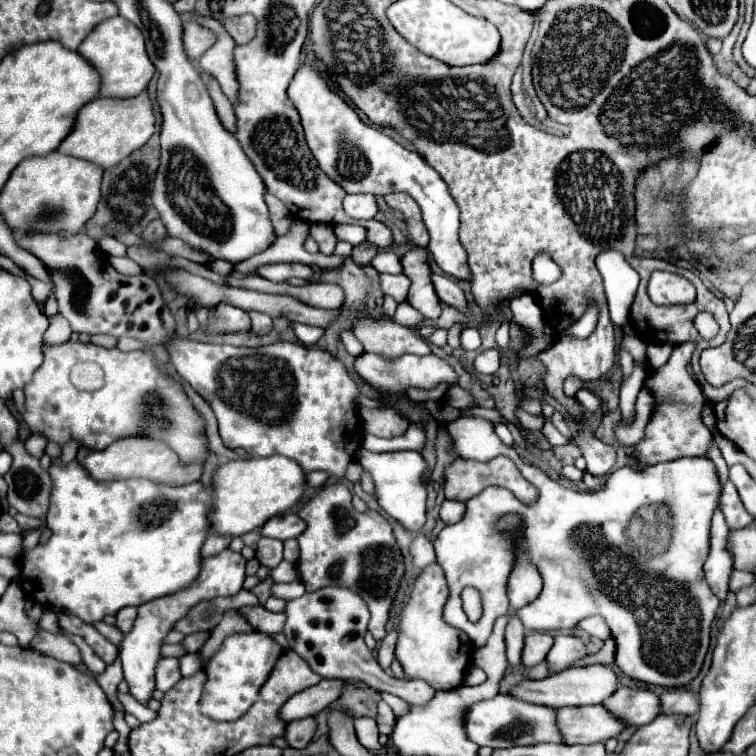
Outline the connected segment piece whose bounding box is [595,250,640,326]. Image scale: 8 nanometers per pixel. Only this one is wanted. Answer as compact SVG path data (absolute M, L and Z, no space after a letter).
M603 250L595 260L604 284L605 294L609 300L611 320L617 326L629 320L631 302L637 292L638 273L629 266L625 256L617 250Z

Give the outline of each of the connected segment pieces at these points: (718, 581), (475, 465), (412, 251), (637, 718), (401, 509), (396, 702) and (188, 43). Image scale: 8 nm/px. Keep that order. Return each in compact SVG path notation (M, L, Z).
M717 508L715 516L713 516L713 526L711 526L711 552L705 562L705 580L711 588L711 592L719 600L725 600L725 594L729 590L727 588L729 574L733 570L733 562L731 562L731 556L729 556L727 544L725 544L727 534L729 534L729 528L725 524L721 510Z
M455 458L451 462L451 466L445 468L443 472L443 492L447 500L461 500L467 502L469 498L473 498L475 494L479 494L485 486L501 486L510 490L520 501L525 504L532 504L538 498L537 489L523 478L519 470L515 468L515 464L509 458L495 458L487 464L475 462L475 460L461 460Z
M411 246L403 258L403 272L411 278L411 290L409 290L409 304L419 310L425 318L437 318L441 314L441 302L435 292L433 280L431 280L431 266L429 266L429 252L427 248Z
M621 686L607 702L601 702L601 706L607 706L611 714L619 714L627 726L643 726L659 714L659 696L647 688Z
M359 450L357 454L359 464L371 474L375 488L377 488L377 502L379 506L397 520L405 530L417 532L425 524L425 498L427 490L421 484L423 472L427 468L425 460L419 452L387 452L387 454L375 454L369 450Z
M382 692L382 698L391 707L396 718L405 715L410 710L411 706L397 696L394 696L387 692Z
M183 22L183 46L185 46L185 54L191 60L199 60L199 56L215 42L215 36L201 28L195 22Z

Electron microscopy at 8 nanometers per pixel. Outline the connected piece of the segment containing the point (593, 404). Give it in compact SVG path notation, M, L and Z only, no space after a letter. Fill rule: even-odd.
M579 390L575 394L575 398L589 410L589 412L597 412L601 408L601 400L597 396L593 396L591 392L585 392L585 390Z

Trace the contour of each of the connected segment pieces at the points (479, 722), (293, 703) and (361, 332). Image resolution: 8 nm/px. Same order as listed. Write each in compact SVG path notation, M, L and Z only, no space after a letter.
M497 694L491 700L475 702L467 708L463 716L465 732L471 742L477 746L489 748L511 748L511 746L529 746L537 742L561 742L559 730L555 726L555 710L547 706L537 706L529 702L515 700L507 694Z
M321 680L319 684L291 696L279 710L279 720L293 722L299 718L315 716L325 706L329 706L333 700L339 698L341 688L345 682L341 680Z
M357 320L355 336L363 344L363 352L379 354L387 360L403 354L431 354L425 340L393 320Z

